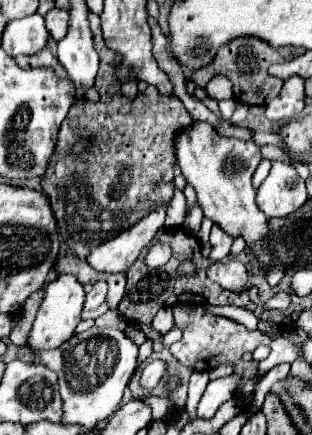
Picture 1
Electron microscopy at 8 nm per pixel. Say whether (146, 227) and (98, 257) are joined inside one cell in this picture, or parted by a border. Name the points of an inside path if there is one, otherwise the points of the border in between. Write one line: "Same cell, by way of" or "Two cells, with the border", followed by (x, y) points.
Same cell, by way of (124, 246)

